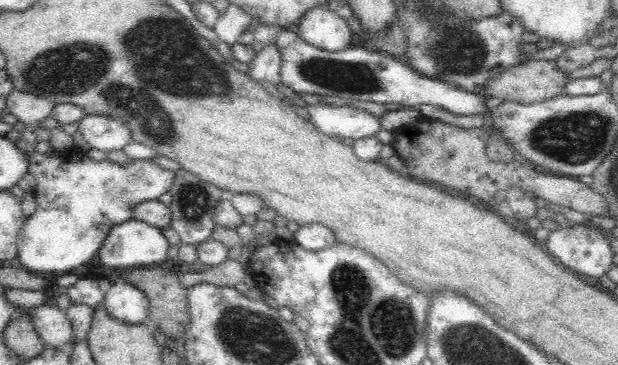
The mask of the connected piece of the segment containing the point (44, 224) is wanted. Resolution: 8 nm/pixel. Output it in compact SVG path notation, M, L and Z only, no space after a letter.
M33 148L28 157L28 170L36 180L38 186L32 192L35 196L35 212L26 218L20 229L17 240L16 265L34 273L51 272L61 275L68 273L80 264L86 264L96 255L102 246L104 238L108 236L110 228L132 219L132 208L148 200L156 200L159 196L170 191L174 184L174 171L160 167L152 159L129 159L125 164L108 161L96 161L90 158L83 150L69 148L59 151L56 156L48 155L41 148Z

